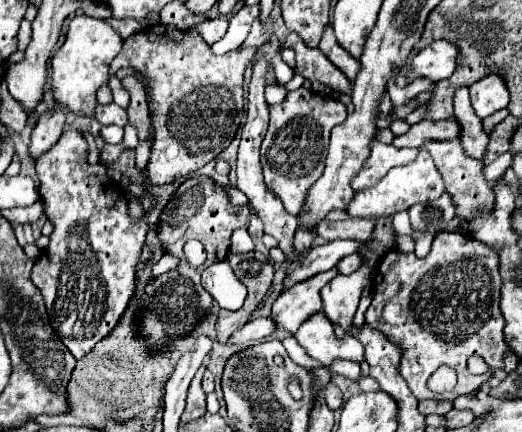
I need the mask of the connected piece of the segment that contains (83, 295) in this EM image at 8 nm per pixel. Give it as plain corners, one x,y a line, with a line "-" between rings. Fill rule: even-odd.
68,129
60,141
36,159
38,189
42,203
46,205
46,217
54,223
54,233
50,235
50,245
44,249
44,257
38,257
32,267
32,283
44,295
46,311
52,329
58,333
60,341
70,349
76,359
82,359
92,351
92,347
110,333
124,313
128,299
134,293
134,271
142,255
142,245
148,231
148,219
138,223
128,217
128,199
118,189
118,185
108,179
102,165
88,163
88,143
80,129

